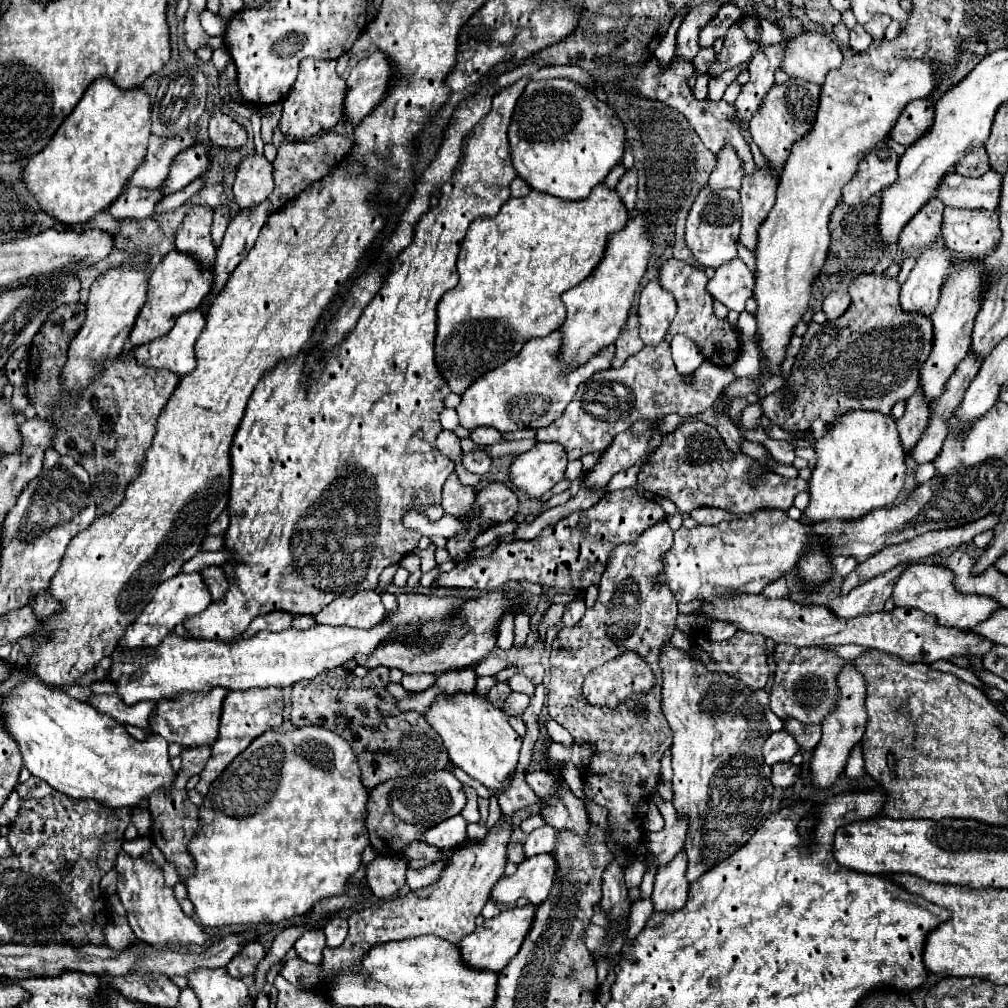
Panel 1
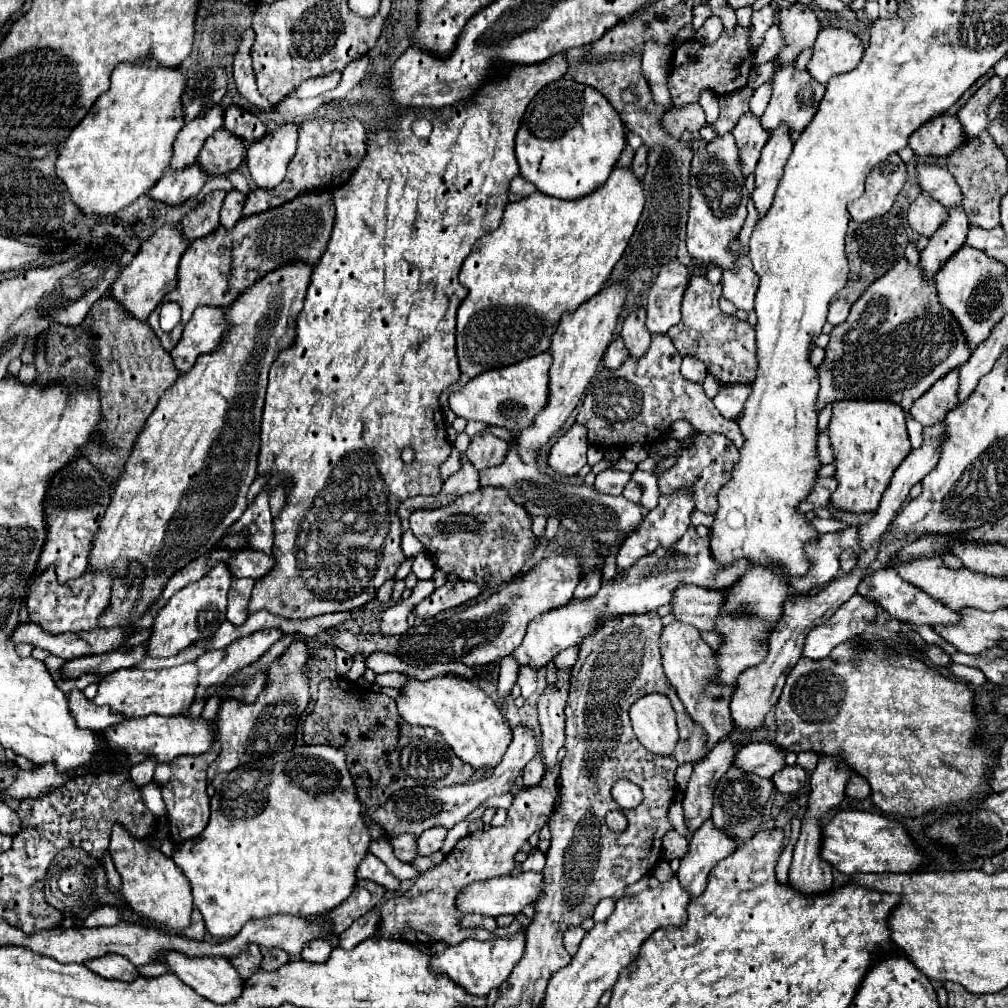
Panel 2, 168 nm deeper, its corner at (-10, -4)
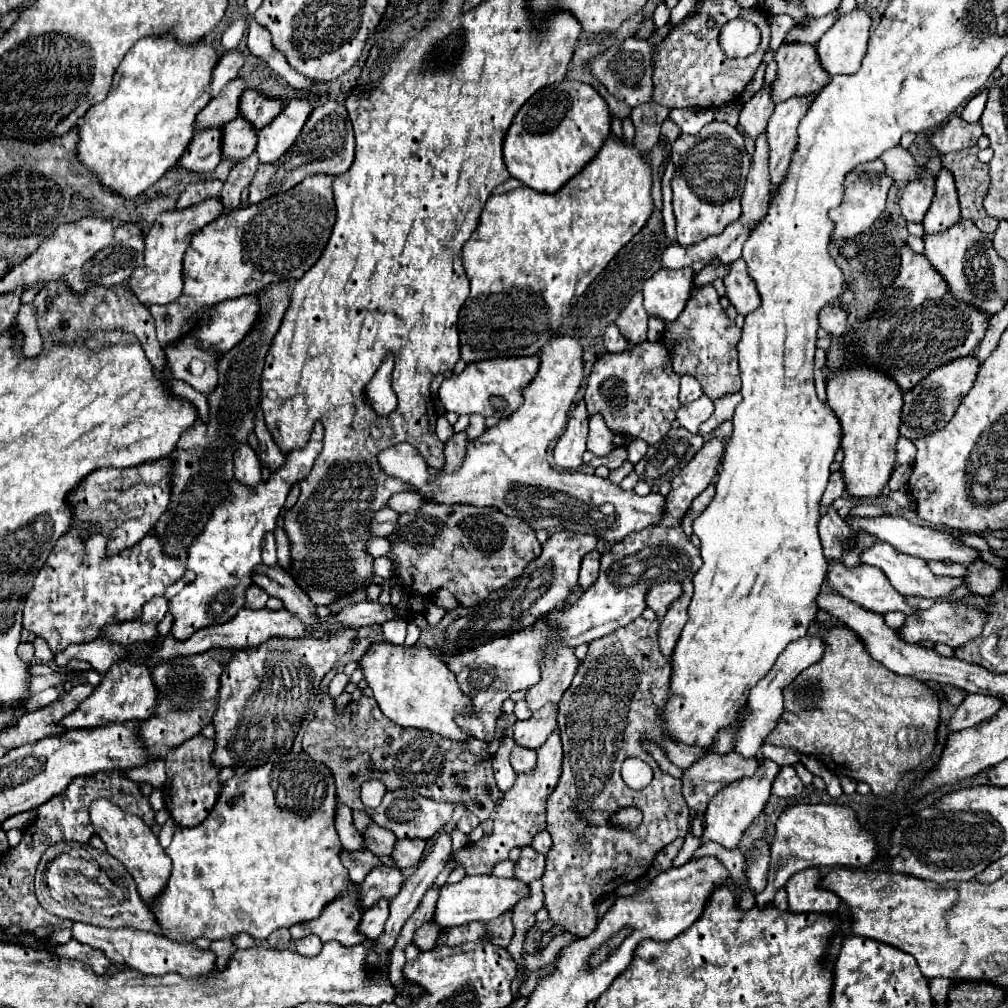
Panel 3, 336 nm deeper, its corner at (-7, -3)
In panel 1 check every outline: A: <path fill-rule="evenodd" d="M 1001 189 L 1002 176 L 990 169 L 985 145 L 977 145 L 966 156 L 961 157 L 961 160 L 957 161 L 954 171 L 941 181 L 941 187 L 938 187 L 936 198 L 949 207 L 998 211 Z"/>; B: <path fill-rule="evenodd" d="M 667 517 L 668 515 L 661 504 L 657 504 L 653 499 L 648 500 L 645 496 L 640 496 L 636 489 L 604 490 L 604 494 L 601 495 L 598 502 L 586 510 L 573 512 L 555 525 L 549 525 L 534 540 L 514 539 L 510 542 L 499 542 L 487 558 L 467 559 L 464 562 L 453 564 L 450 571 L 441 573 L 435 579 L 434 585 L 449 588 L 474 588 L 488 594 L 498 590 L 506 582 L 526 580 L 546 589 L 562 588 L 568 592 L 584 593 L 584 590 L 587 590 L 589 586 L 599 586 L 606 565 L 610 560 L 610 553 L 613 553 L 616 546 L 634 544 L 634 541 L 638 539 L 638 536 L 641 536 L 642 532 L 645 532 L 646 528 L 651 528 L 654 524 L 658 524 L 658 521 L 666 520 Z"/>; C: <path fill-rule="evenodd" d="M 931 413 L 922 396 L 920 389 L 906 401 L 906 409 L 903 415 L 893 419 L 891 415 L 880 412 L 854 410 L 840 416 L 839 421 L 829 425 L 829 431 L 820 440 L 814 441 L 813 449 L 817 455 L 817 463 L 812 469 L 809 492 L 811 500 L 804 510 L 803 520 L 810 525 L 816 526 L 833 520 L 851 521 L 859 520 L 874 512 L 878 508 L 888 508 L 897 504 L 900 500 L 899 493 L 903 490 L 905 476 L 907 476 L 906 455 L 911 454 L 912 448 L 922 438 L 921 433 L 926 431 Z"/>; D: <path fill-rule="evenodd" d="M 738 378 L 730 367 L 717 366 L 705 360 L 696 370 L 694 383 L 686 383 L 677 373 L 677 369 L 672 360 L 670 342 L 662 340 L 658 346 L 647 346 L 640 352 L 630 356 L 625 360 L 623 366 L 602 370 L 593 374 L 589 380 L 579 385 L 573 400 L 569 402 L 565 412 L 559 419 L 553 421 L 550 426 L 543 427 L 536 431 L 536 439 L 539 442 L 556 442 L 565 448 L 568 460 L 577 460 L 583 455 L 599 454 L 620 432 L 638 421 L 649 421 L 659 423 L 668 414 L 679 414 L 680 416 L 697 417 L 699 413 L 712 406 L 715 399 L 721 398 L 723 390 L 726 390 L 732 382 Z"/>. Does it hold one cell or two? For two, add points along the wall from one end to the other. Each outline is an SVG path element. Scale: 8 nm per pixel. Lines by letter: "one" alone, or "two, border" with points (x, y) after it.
A: two, border (990, 169), (982, 175), (974, 177), (953, 172)
B: one
C: two, border (895, 419), (894, 423), (899, 441), (906, 454)
D: one

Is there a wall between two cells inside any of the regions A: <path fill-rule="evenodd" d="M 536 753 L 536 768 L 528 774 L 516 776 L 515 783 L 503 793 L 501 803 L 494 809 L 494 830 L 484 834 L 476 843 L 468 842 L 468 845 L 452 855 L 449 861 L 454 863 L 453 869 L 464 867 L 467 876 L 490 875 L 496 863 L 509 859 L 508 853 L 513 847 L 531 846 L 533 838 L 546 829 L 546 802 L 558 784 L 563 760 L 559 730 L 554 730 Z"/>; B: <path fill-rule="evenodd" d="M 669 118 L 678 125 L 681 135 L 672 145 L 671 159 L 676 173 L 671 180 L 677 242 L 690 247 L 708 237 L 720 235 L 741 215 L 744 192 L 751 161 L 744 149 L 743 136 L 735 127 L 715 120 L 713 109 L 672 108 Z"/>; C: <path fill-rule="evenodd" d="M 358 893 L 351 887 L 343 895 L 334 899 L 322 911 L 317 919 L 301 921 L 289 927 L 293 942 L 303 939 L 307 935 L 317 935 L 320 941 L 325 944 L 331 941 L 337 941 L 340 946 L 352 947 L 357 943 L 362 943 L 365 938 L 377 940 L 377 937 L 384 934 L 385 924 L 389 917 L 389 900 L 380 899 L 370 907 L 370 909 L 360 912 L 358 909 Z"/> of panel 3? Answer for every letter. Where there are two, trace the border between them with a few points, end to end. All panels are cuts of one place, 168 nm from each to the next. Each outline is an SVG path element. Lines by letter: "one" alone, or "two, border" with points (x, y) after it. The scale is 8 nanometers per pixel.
A: one
B: two, border (714, 120), (708, 122), (696, 133), (681, 135)
C: two, border (363, 912), (360, 915), (356, 930), (364, 938)

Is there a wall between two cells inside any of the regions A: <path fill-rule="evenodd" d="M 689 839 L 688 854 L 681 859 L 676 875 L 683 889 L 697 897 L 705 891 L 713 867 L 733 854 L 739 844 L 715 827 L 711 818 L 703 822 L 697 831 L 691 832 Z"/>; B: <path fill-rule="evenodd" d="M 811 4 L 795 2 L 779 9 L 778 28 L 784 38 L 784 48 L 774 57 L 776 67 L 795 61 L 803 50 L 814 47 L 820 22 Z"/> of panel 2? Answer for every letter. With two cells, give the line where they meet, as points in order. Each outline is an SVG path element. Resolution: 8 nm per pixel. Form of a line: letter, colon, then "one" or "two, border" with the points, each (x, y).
A: one
B: one

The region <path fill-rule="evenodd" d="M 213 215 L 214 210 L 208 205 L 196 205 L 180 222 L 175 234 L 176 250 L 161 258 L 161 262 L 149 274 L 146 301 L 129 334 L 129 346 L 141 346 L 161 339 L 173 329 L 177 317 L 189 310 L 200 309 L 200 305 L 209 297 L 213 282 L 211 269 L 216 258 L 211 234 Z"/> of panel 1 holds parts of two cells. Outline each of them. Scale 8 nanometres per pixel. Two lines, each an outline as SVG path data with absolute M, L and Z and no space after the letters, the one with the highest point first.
M196 205L180 222L175 234L176 250L191 256L202 271L210 271L216 258L211 224L214 210L208 205Z
M173 250L161 258L161 262L149 274L146 301L135 319L129 334L129 346L148 344L165 336L177 320L177 317L189 310L200 309L206 297L209 297L213 282L212 271L202 271L194 258Z

